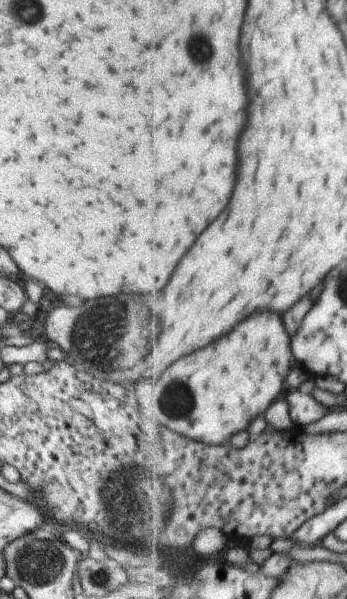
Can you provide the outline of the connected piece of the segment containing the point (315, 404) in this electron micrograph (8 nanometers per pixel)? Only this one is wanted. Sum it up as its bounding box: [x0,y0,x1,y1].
[284,389,329,428]

